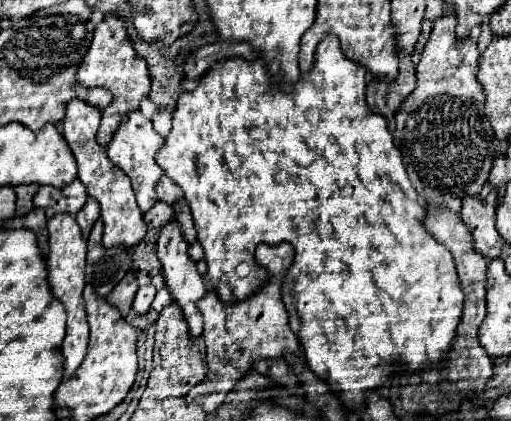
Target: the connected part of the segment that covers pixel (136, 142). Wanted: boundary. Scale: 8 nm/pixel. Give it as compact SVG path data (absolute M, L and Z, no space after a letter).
M131 111L129 115L123 117L123 121L121 121L119 129L115 131L111 143L107 145L107 157L119 169L123 169L129 175L129 179L133 183L133 189L135 189L137 205L139 205L139 209L143 213L157 203L157 199L155 199L155 183L163 175L163 169L155 163L155 155L157 155L157 151L163 149L163 143L165 143L165 139L159 133L155 133L151 121L147 117L143 117L141 111Z

